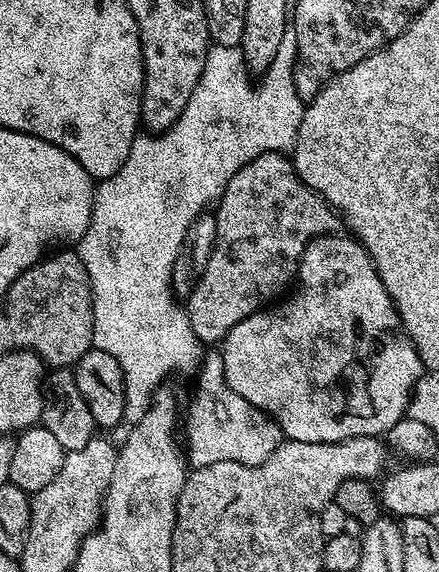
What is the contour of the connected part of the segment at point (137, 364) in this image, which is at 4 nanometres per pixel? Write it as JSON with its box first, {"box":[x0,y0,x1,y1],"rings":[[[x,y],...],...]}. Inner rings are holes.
{"box":[77,43,305,414],"rings":[[[212,43],[207,50],[205,70],[201,70],[201,78],[197,82],[193,94],[189,94],[189,102],[185,102],[185,110],[181,110],[181,118],[177,118],[177,122],[173,122],[173,126],[164,128],[158,134],[136,135],[133,146],[129,146],[129,158],[125,158],[125,166],[121,166],[121,170],[117,170],[117,174],[98,181],[93,206],[91,207],[91,221],[87,227],[87,233],[78,242],[77,255],[85,266],[87,276],[91,279],[93,345],[109,354],[113,354],[113,358],[117,358],[117,362],[121,362],[127,406],[131,410],[136,408],[136,413],[142,414],[147,411],[151,397],[160,391],[162,384],[159,383],[171,371],[194,373],[205,355],[204,345],[197,338],[197,334],[193,334],[193,326],[189,326],[186,307],[179,305],[178,308],[177,305],[171,304],[171,300],[173,301],[171,290],[173,262],[177,262],[177,254],[181,250],[183,239],[189,230],[189,226],[198,216],[204,215],[218,201],[224,190],[231,184],[233,174],[237,174],[237,170],[241,170],[241,166],[253,162],[253,158],[257,158],[266,152],[287,154],[295,147],[297,134],[301,130],[301,118],[303,117],[305,101],[297,94],[297,86],[293,86],[293,68],[287,68],[287,56],[291,56],[291,44],[281,44],[281,50],[277,50],[277,58],[273,58],[271,69],[260,79],[263,81],[254,88],[251,85],[251,80],[253,80],[252,73],[245,70],[242,51],[239,48],[226,48],[220,44]]]}

